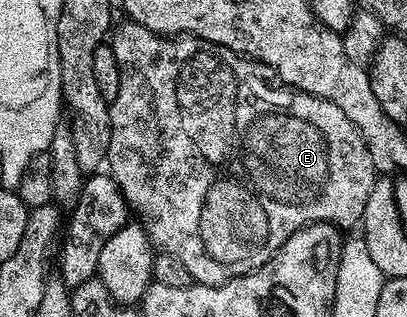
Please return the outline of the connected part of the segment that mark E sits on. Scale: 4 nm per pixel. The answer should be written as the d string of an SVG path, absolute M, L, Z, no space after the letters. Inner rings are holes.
M133 22L125 23L120 25L119 28L117 25L112 32L112 47L116 54L116 62L120 66L120 88L180 88L178 106L186 108L186 114L182 116L182 120L180 120L182 108L178 108L178 112L174 112L176 114L174 120L172 120L172 116L166 116L170 112L170 108L174 108L174 104L176 104L174 92L164 92L162 94L164 98L168 98L168 100L162 100L162 104L168 108L168 110L162 108L164 116L162 116L162 110L156 108L152 116L148 112L144 112L144 116L140 120L140 116L136 116L136 110L138 110L136 106L138 104L134 104L132 98L130 98L130 102L124 102L124 96L120 98L120 104L116 103L116 108L110 108L110 128L116 128L116 136L118 136L116 140L120 140L120 136L124 136L124 142L130 142L130 138L126 140L126 136L132 136L132 144L136 144L138 150L142 150L142 154L146 156L146 158L138 158L138 160L142 164L148 162L148 166L150 166L150 168L144 168L144 166L138 168L138 166L134 166L132 172L117 172L113 176L114 181L120 186L122 197L126 199L129 211L133 215L134 212L138 215L135 216L137 223L142 225L142 229L148 234L151 245L159 253L167 252L168 255L175 256L194 275L191 277L200 284L211 283L211 260L218 267L217 279L225 282L227 280L234 280L238 276L243 276L249 272L256 272L260 266L264 266L275 256L280 250L280 246L284 246L284 242L288 242L288 238L292 238L292 234L296 234L296 230L305 228L308 224L333 222L339 229L347 230L346 228L352 227L353 224L355 227L361 221L364 214L364 206L368 206L368 194L372 194L372 186L376 179L376 169L374 167L375 156L366 149L366 141L359 134L358 127L346 117L344 110L340 110L340 106L336 106L319 96L301 92L298 88L291 88L289 84L275 82L265 64L252 60L243 53L233 52L230 48L213 44L207 40L200 40L197 36L188 36L185 34L166 36L159 32L148 30L144 26ZM120 124L144 124L140 128L142 130L148 128L148 136L140 134L138 140L134 140L134 134L136 134L134 130L136 128L130 126L132 134L126 134L126 126L122 128ZM166 142L170 142L170 148L178 150L178 152L158 152L158 150L162 150L166 146Z

